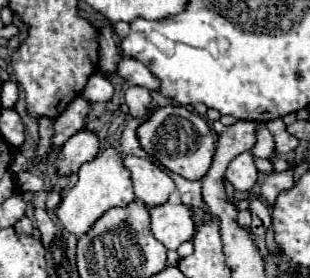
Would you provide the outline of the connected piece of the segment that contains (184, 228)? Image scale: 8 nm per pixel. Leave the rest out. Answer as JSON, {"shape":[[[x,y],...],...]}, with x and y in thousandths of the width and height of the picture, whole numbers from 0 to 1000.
{"shape":[[[519,734],[494,741],[481,763],[487,763],[487,835],[539,899],[571,899],[577,878],[623,856],[629,806],[610,741]]]}

